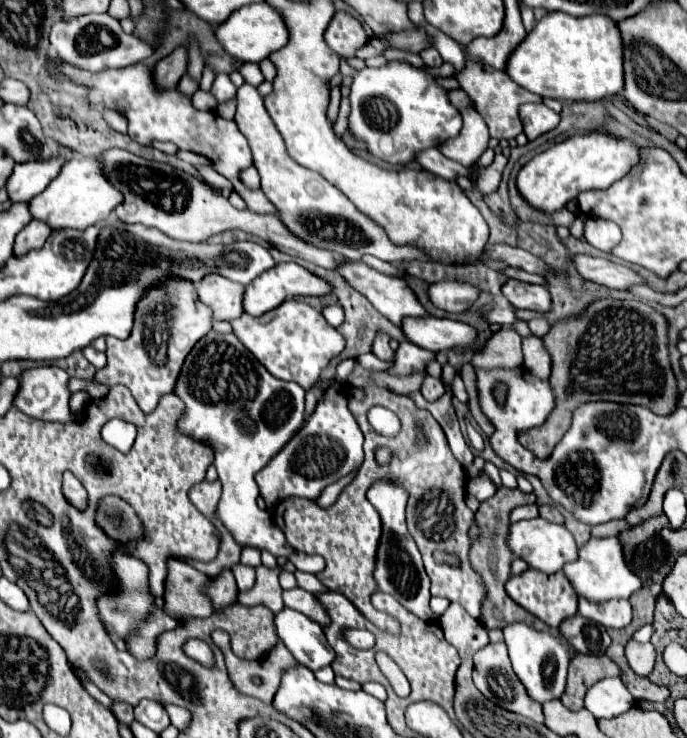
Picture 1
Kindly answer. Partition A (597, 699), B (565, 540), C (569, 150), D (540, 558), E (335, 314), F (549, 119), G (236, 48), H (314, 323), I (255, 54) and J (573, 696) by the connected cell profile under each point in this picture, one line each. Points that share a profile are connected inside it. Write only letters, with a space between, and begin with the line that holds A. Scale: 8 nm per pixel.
A
B D
C
E
F
G I
H
J

